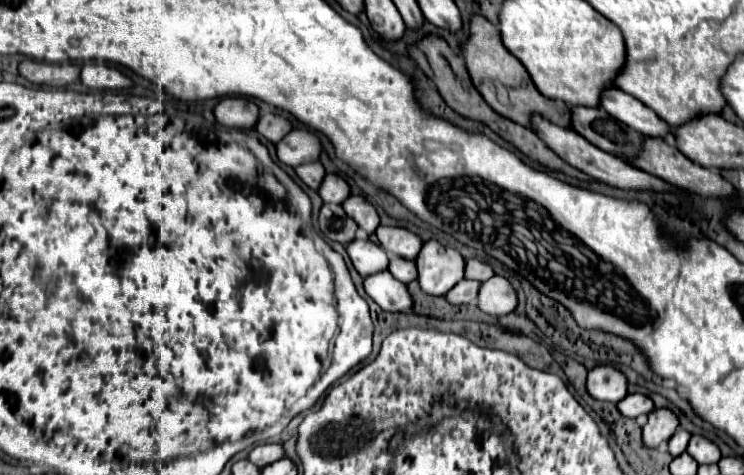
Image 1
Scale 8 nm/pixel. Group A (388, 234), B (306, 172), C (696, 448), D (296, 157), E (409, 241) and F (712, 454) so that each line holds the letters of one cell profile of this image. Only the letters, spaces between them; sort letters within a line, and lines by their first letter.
A E
B
C F
D

